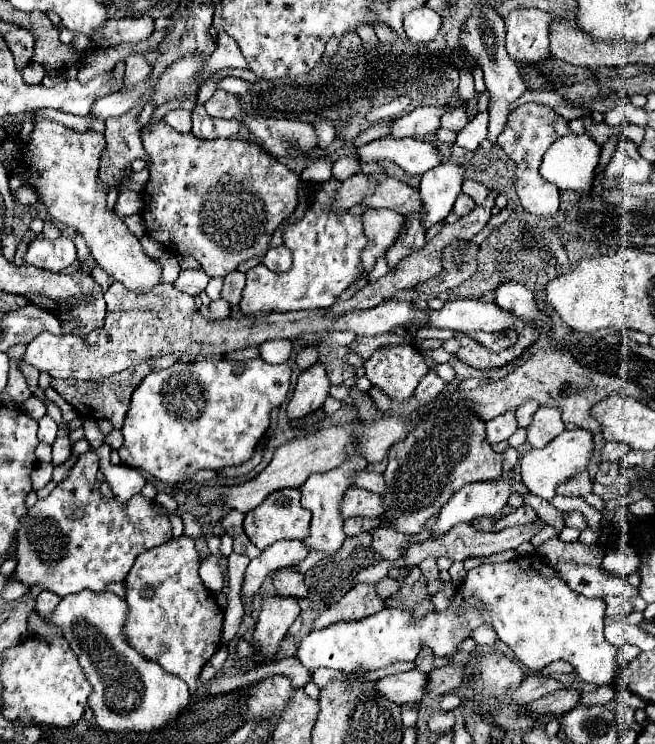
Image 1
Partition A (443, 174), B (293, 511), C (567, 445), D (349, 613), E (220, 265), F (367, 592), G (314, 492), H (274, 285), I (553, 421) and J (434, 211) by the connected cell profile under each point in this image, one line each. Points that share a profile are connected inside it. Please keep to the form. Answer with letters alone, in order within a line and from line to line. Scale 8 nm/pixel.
A J
B
C
D F
E
G
H
I

